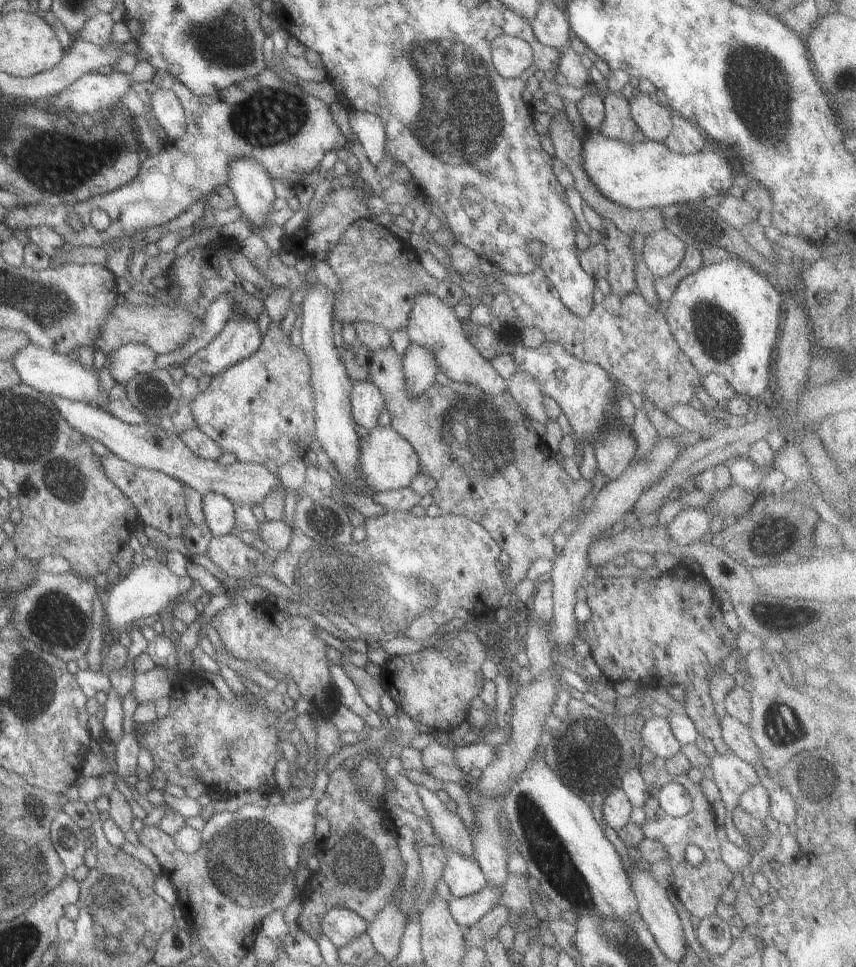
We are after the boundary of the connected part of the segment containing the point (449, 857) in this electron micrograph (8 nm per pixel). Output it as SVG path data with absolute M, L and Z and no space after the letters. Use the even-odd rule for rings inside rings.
M441 846L445 852L445 866L440 880L449 887L450 897L460 898L479 892L486 881L483 872L473 858L457 854L449 846Z

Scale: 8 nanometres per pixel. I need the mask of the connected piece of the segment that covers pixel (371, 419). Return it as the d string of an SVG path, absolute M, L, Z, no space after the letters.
M352 381L349 404L354 424L369 429L376 426L384 401L377 386L371 382Z

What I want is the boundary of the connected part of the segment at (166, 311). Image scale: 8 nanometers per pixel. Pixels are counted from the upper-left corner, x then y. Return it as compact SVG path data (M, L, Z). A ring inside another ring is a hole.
M120 297L111 308L111 312L105 316L105 322L101 324L97 338L93 340L93 349L98 349L105 355L123 344L135 343L147 346L151 352L159 355L168 354L181 349L187 340L198 335L201 326L202 322L199 322L186 309L160 303L143 306L142 303L130 303L127 299Z

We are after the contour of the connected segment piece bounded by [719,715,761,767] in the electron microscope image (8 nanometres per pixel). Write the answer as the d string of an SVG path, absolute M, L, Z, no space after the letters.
M725 715L721 718L719 728L721 741L729 753L752 767L761 765L759 750L751 741L747 725Z

